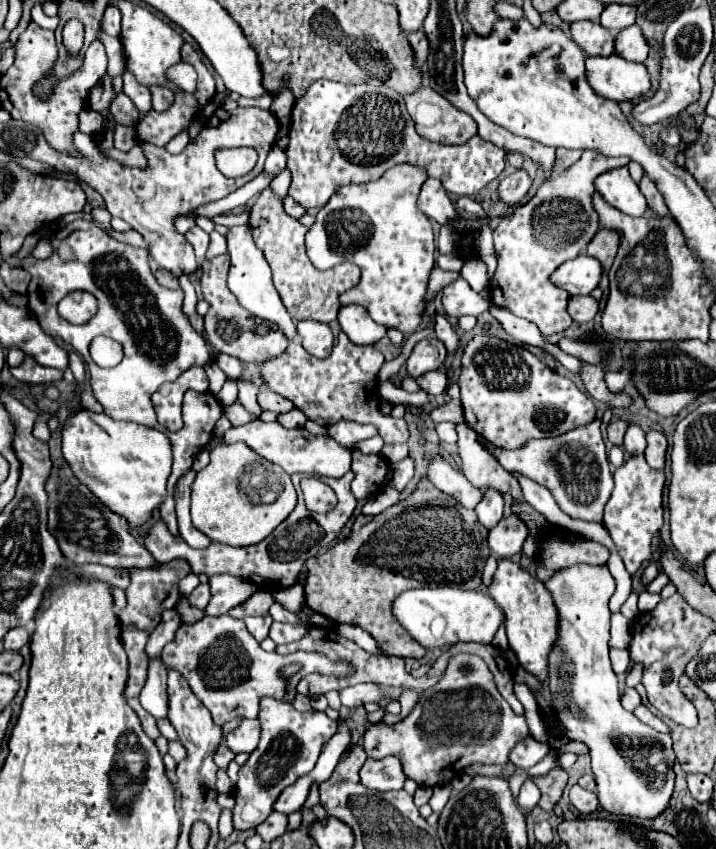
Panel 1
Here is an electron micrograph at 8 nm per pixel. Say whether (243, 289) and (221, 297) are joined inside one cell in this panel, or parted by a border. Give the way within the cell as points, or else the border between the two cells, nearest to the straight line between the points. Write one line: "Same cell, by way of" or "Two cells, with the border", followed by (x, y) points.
Two cells, with the border (227, 254), (230, 256), (230, 268), (227, 276), (228, 289), (236, 296), (236, 299), (238, 299), (244, 309), (268, 321)

